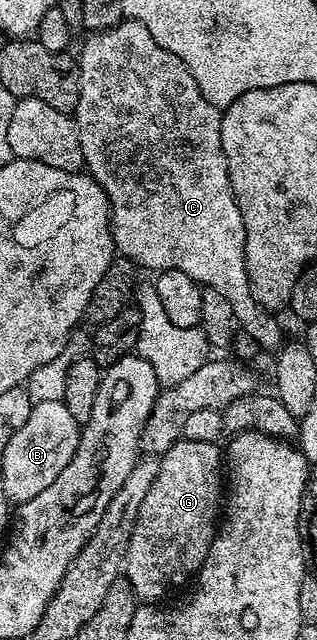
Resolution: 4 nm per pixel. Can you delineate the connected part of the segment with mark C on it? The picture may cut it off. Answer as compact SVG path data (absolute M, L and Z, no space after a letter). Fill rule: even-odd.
M125 18L124 22L119 23L118 26L111 27L105 31L97 31L89 34L87 37L89 39L85 41L80 55L78 54L80 96L78 97L78 105L74 112L74 122L79 130L81 151L84 154L83 166L86 168L87 174L91 175L100 184L100 188L108 192L110 222L115 250L123 258L130 259L133 264L139 266L141 263L144 267L175 269L186 273L196 283L199 283L201 288L226 297L226 302L229 303L230 309L234 309L237 328L243 334L245 331L250 338L256 339L257 345L262 350L269 351L269 353L279 351L286 342L284 331L280 328L279 321L276 320L277 316L265 311L262 305L258 305L258 301L250 289L250 281L246 273L246 265L244 264L244 222L232 192L233 187L230 185L230 177L232 176L230 164L226 161L226 153L222 149L221 108L210 105L210 101L206 101L206 97L202 97L202 93L198 89L198 85L194 81L194 77L187 65L174 53L162 49L158 45L158 41L154 41L154 37L150 37L150 29L146 29L146 25L142 25L137 19ZM103 87L108 87L108 100L104 100L100 96L100 90Z

